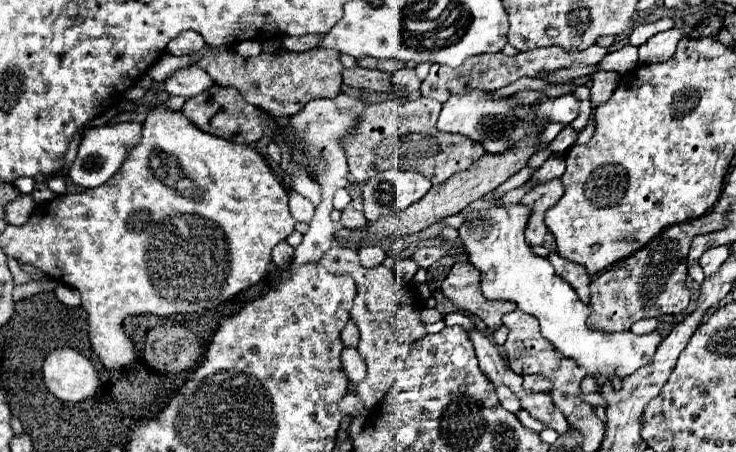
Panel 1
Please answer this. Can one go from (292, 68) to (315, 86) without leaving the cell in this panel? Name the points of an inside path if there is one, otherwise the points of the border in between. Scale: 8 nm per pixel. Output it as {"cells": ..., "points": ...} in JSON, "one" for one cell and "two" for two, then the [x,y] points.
{"cells":"one","points":[[304,75]]}

